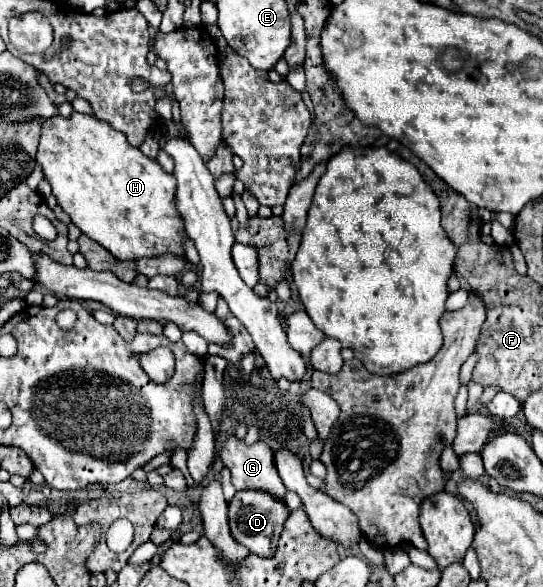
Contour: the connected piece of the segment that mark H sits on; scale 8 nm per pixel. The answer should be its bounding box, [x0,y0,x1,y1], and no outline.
[36,113,186,261]

